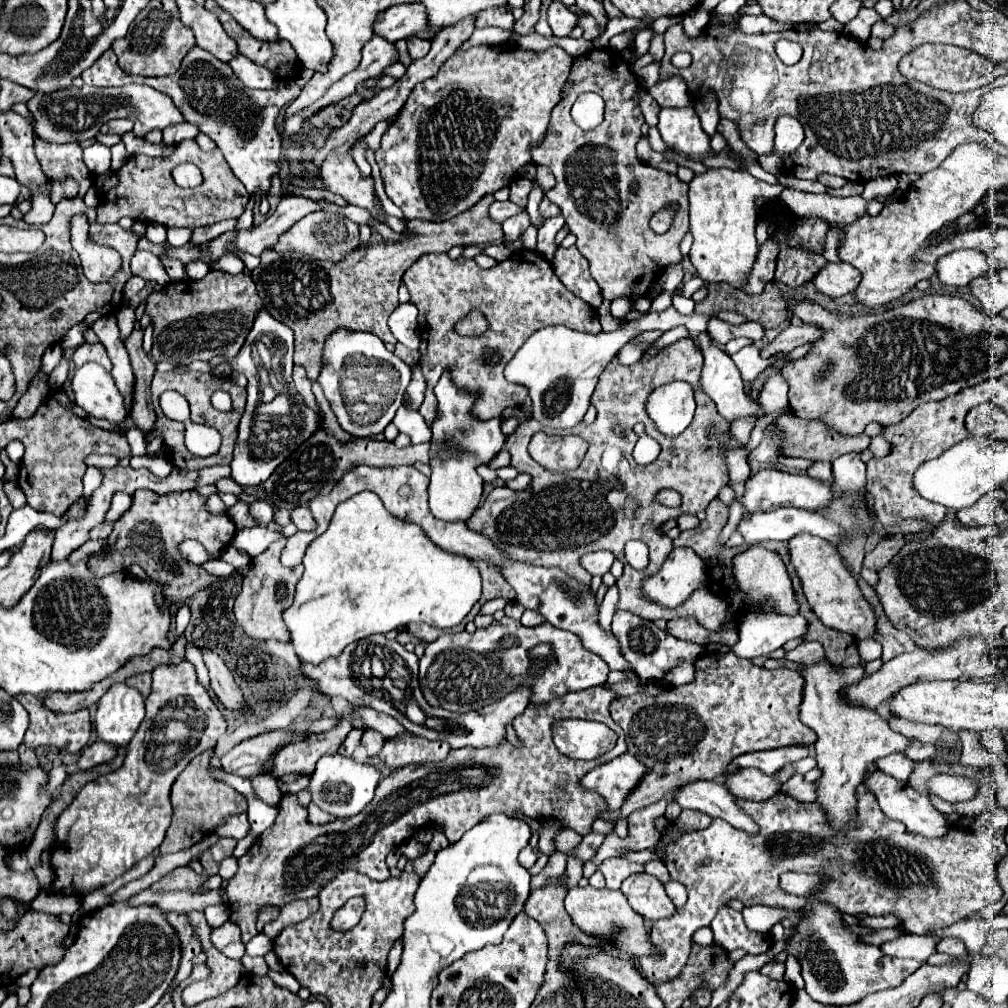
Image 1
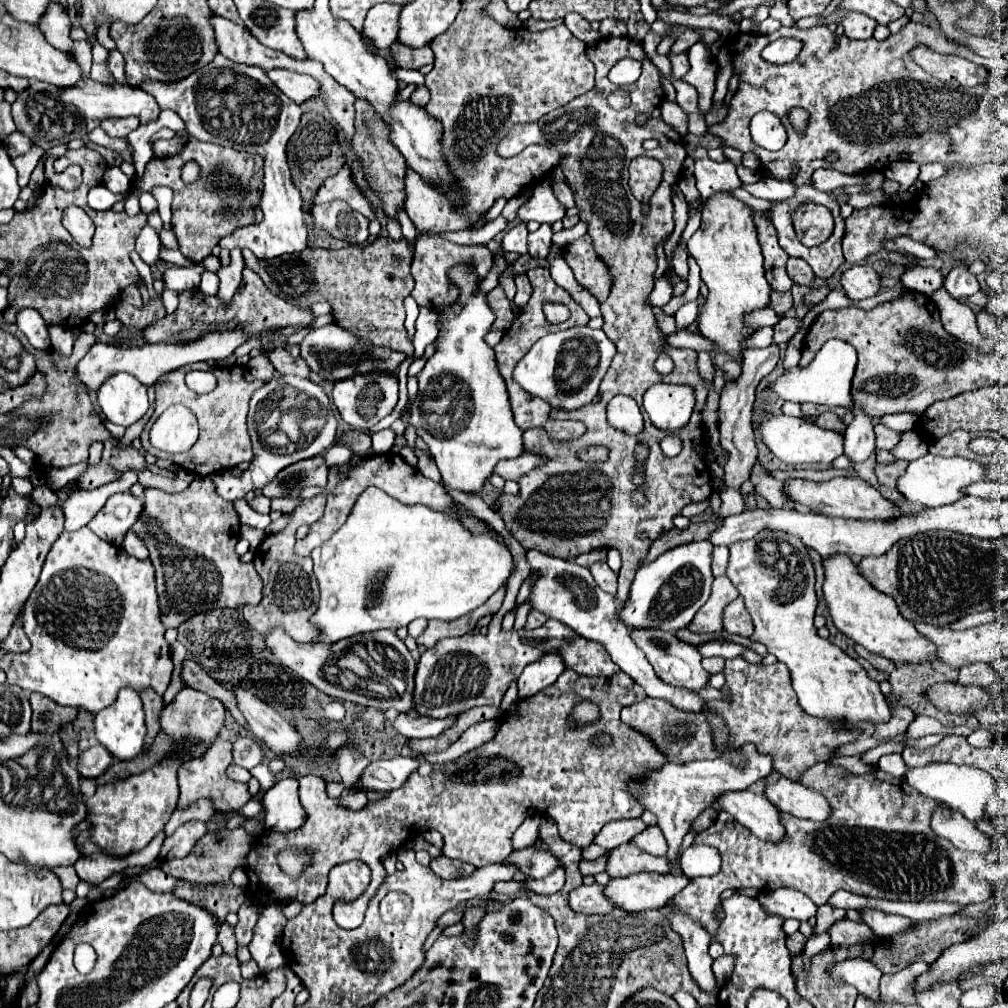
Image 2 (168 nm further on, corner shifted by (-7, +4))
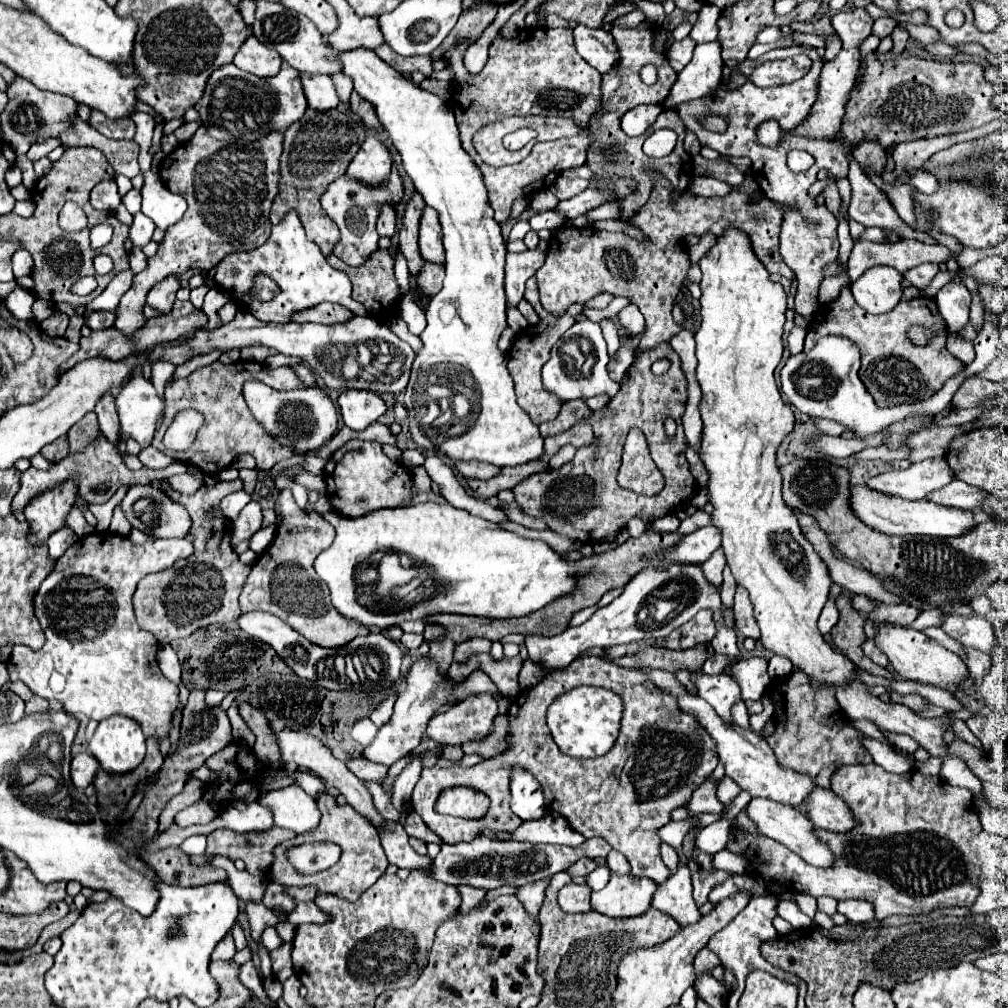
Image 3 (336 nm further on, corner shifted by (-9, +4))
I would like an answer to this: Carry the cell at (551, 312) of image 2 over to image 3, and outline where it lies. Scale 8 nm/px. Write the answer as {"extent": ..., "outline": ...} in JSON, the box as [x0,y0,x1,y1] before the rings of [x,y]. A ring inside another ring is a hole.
{"extent":[534,174,794,350],"outline":[[[748,174],[742,186],[734,188],[722,198],[702,198],[690,192],[682,192],[680,198],[672,200],[672,186],[666,184],[666,180],[660,180],[658,184],[654,184],[654,192],[650,194],[648,202],[636,212],[636,216],[628,218],[628,222],[632,222],[646,236],[646,242],[630,238],[624,232],[606,232],[576,226],[558,228],[550,238],[548,254],[542,268],[534,275],[538,278],[542,306],[548,312],[558,314],[574,302],[584,304],[600,290],[610,292],[612,296],[630,298],[630,302],[644,312],[648,324],[640,338],[640,350],[652,350],[662,342],[670,342],[670,338],[682,330],[674,322],[672,304],[682,288],[682,282],[686,280],[686,272],[690,266],[684,238],[688,234],[700,236],[704,232],[714,232],[716,236],[722,236],[730,226],[746,232],[756,258],[766,266],[770,274],[794,278],[778,252],[778,234],[784,208],[766,200],[764,196],[762,200],[758,200],[758,204],[752,204],[754,192],[758,192],[758,184],[754,182],[754,176]]]}

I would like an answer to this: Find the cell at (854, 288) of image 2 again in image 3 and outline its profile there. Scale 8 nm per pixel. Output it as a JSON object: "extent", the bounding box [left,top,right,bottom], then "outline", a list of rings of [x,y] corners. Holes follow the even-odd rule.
{"extent":[850,266,904,314],"outline":[[[874,266],[850,284],[856,302],[870,314],[890,312],[902,300],[904,276],[890,266]]]}

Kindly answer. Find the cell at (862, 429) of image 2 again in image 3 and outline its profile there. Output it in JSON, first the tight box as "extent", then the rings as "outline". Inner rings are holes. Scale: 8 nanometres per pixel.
{"extent":[780,314,1000,438],"outline":[[[986,314],[984,328],[974,340],[974,348],[978,350],[976,360],[970,366],[966,366],[960,374],[952,376],[952,380],[948,380],[944,384],[944,388],[936,396],[932,396],[932,398],[928,398],[924,402],[914,402],[914,404],[906,404],[906,406],[892,406],[892,408],[878,408],[874,398],[872,398],[872,394],[866,390],[866,386],[862,384],[862,380],[858,376],[860,350],[858,350],[858,346],[854,342],[850,342],[850,340],[846,340],[842,336],[820,338],[810,352],[800,352],[800,354],[790,356],[786,366],[780,372],[782,392],[786,394],[790,404],[794,408],[798,408],[800,412],[804,412],[808,416],[828,418],[828,420],[840,422],[840,424],[852,428],[856,438],[870,436],[870,432],[878,432],[878,428],[886,428],[886,426],[890,426],[890,424],[894,424],[898,420],[904,420],[906,416],[912,416],[912,414],[920,414],[920,416],[938,414],[946,406],[950,406],[952,396],[956,394],[960,384],[966,378],[970,378],[970,376],[978,374],[978,372],[982,372],[984,368],[988,368],[990,362],[994,360],[996,350],[1000,346],[1000,334],[998,332],[1000,330],[996,326],[996,316]]]}

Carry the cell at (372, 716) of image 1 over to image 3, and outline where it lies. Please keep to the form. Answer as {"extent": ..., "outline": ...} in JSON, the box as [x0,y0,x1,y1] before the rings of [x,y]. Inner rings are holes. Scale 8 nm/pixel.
{"extent":[426,694,498,746],"outline":[[[470,694],[464,702],[452,706],[448,712],[438,714],[430,720],[426,732],[428,738],[440,742],[440,744],[452,744],[452,746],[460,746],[464,742],[480,742],[486,736],[492,734],[494,730],[494,718],[498,716],[498,700],[494,694]]]}

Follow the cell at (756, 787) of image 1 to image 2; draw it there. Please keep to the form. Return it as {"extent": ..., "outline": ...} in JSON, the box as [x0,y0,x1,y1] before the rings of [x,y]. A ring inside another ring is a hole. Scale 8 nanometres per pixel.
{"extent":[764,776,828,820],"outline":[[[780,776],[774,782],[766,782],[764,796],[782,812],[792,812],[800,818],[810,820],[826,820],[828,818],[828,800],[802,784]]]}

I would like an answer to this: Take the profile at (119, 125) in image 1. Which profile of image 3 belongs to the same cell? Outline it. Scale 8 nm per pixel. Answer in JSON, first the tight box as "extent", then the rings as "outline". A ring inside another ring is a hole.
{"extent":[88,112,136,140],"outline":[[[90,112],[88,124],[94,130],[98,130],[100,134],[104,134],[106,138],[112,138],[112,140],[132,140],[134,132],[136,132],[136,124],[130,118],[110,120],[110,118],[102,116],[100,112]]]}

